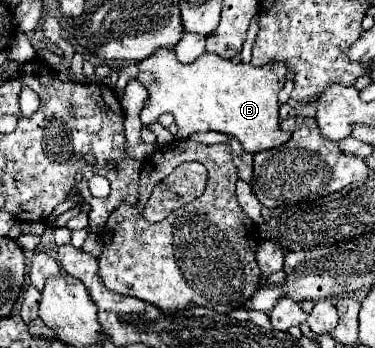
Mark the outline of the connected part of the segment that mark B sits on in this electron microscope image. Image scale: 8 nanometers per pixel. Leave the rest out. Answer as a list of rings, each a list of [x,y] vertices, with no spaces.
[[[158,48],[152,56],[144,58],[138,66],[138,80],[142,86],[148,90],[148,100],[140,112],[142,124],[152,124],[158,120],[160,114],[170,112],[176,120],[178,127],[177,139],[188,139],[194,132],[206,132],[206,130],[216,130],[228,136],[234,136],[240,140],[242,148],[246,152],[262,152],[276,148],[288,140],[284,132],[278,128],[278,92],[286,82],[286,66],[282,62],[276,64],[264,64],[264,66],[252,66],[238,62],[234,64],[232,60],[224,60],[216,54],[204,54],[192,64],[182,64],[176,60],[176,54],[172,48]]]

